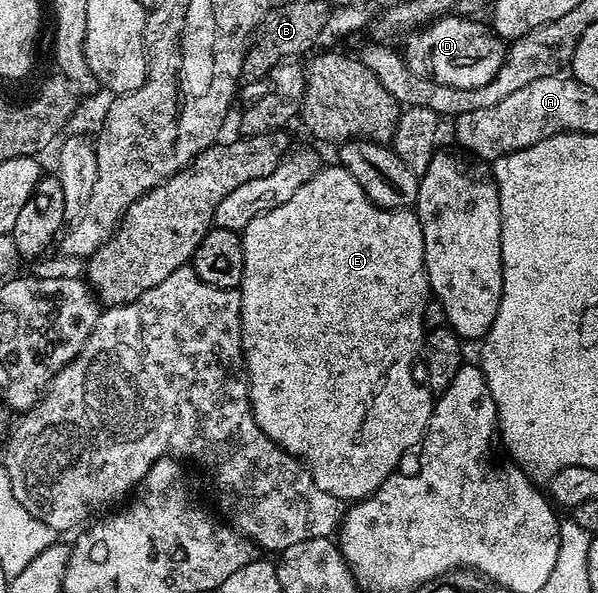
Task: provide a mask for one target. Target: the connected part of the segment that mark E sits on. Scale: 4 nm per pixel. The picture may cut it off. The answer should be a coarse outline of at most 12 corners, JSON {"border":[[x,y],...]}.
{"border":[[341,166],[241,229],[256,422],[339,502],[417,449],[424,234]]}

